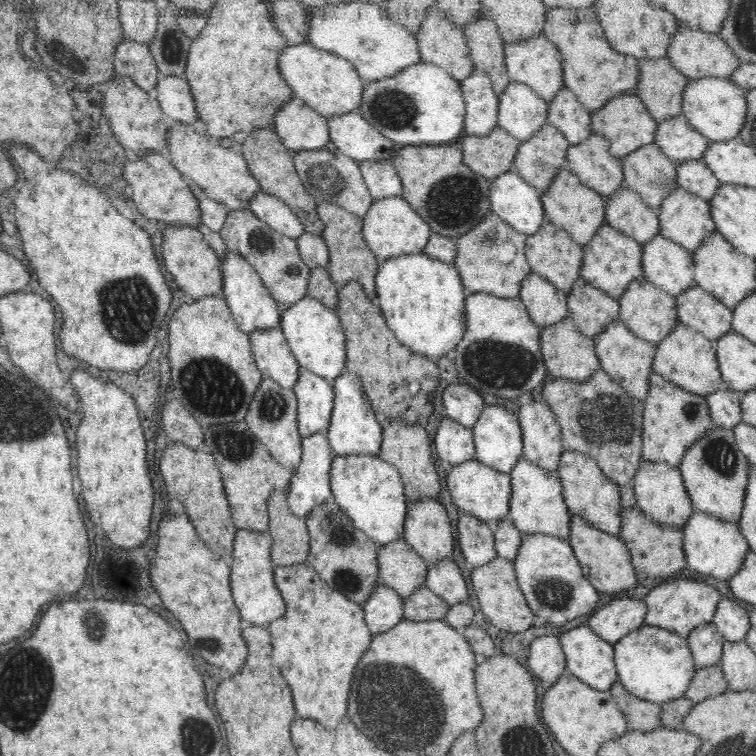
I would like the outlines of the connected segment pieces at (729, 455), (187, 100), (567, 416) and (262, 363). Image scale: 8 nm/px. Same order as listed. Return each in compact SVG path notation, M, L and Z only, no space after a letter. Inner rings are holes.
M714 426L710 432L706 432L706 436L688 446L678 468L694 509L737 523L749 484L749 465L748 459L744 458L736 445L734 431Z
M161 77L156 82L153 94L169 121L194 124L200 120L196 115L196 101L184 77Z
M601 368L584 382L554 378L544 383L541 394L560 425L563 450L592 456L618 486L632 482L643 460L640 452L644 401L626 392Z
M280 327L260 328L248 334L249 343L253 350L253 359L260 370L263 379L271 379L280 386L288 389L296 387L299 376L299 363L292 355L291 349Z

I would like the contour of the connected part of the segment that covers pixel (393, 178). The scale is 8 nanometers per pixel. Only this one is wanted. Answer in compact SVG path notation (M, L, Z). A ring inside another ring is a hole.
M364 160L357 163L357 168L373 200L401 196L402 179L391 160Z

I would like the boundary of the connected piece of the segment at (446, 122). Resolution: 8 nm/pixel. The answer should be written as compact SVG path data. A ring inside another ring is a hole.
M422 60L418 64L401 69L396 76L365 82L358 112L381 135L393 140L396 147L456 144L465 134L463 130L465 102L460 83L448 70Z

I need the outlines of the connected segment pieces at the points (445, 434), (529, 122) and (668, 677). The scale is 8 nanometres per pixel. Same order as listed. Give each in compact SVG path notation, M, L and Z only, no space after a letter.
M444 417L434 436L436 456L448 464L462 464L464 460L474 460L472 429L448 417Z
M511 81L508 88L498 95L497 126L518 140L528 140L547 123L547 110L548 101L540 98L528 85Z
M642 624L613 647L617 678L630 694L659 705L685 696L696 668L687 638L668 628Z

